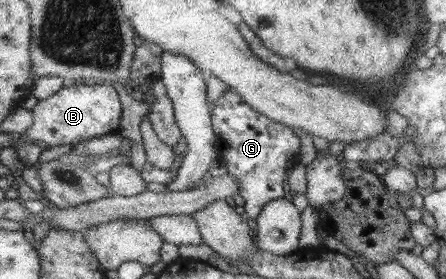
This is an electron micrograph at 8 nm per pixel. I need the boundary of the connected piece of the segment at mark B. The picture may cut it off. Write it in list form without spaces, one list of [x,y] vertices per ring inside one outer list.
[[[82,83],[76,87],[61,87],[52,96],[38,100],[32,112],[34,124],[25,135],[51,147],[74,146],[93,137],[119,132],[119,93],[111,83],[95,83],[95,85]]]

